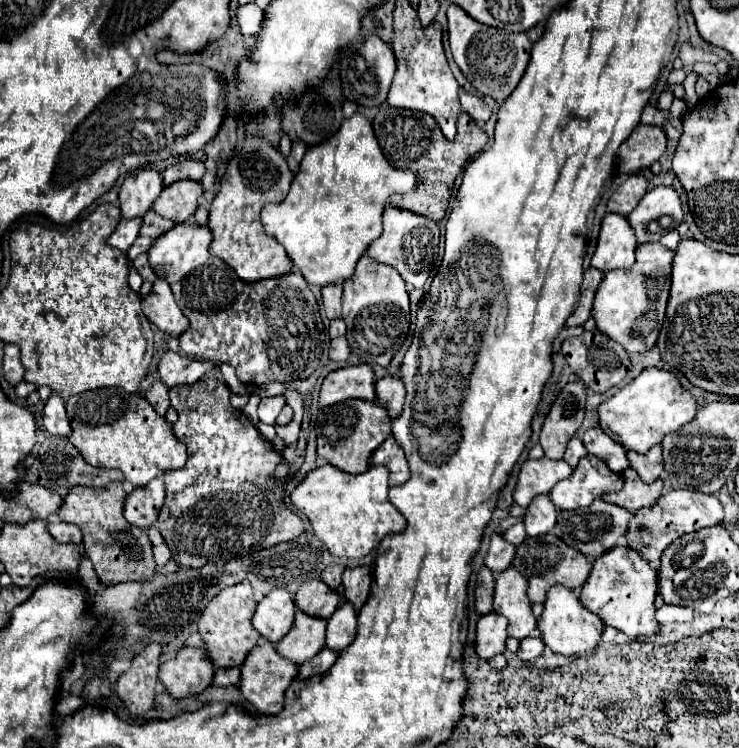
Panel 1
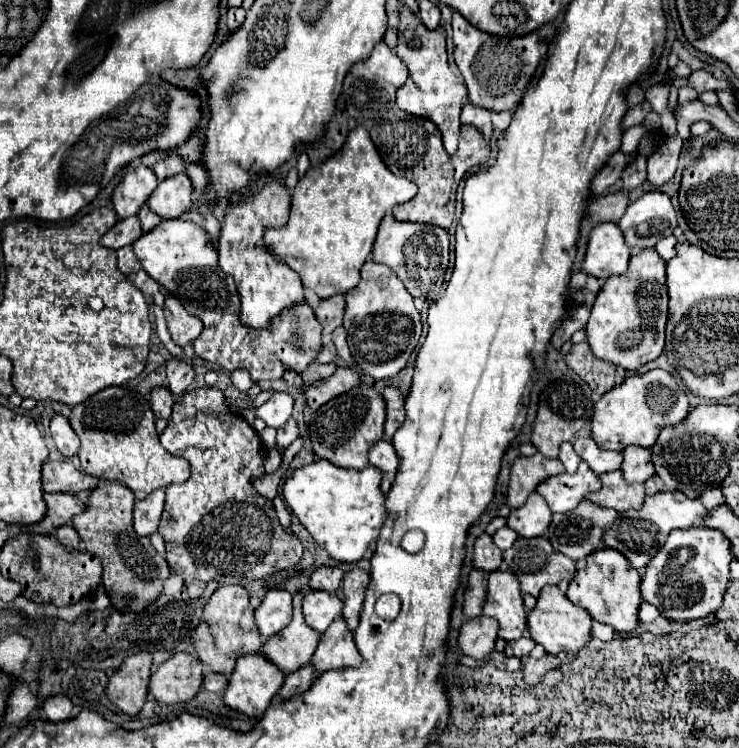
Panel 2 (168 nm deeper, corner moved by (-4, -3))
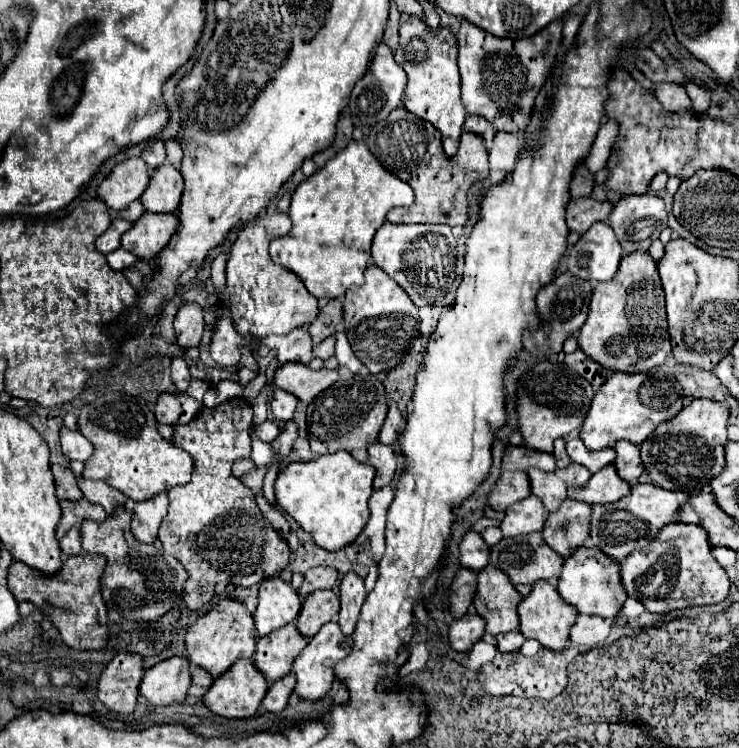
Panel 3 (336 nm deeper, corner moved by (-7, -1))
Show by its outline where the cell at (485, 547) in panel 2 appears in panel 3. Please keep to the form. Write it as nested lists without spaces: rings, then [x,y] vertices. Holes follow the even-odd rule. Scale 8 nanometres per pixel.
[[[469,531],[463,537],[459,561],[461,561],[463,567],[475,569],[475,571],[481,571],[483,567],[487,567],[487,563],[489,563],[489,547],[483,543],[481,533]]]

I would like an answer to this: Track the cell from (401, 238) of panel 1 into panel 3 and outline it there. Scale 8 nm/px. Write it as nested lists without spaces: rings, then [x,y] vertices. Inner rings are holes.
[[[385,221],[373,239],[373,263],[395,279],[409,295],[421,295],[421,285],[453,285],[457,241],[449,225],[405,225]]]

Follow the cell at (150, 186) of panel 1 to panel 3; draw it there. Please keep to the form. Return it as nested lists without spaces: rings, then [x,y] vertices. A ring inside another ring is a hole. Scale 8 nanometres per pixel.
[[[127,159],[111,171],[111,175],[99,185],[97,193],[111,211],[123,211],[135,199],[143,195],[151,181],[151,173],[143,159]]]

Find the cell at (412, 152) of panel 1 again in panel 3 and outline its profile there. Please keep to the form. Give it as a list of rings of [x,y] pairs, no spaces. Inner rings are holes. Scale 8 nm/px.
[[[397,107],[395,111],[391,111],[391,115],[383,121],[377,123],[369,137],[367,137],[367,147],[371,149],[371,153],[383,163],[383,167],[387,171],[391,171],[393,175],[397,175],[399,179],[407,181],[413,191],[415,191],[415,201],[409,207],[395,207],[387,213],[387,221],[391,223],[447,223],[447,225],[463,225],[467,221],[467,191],[473,183],[479,183],[487,177],[489,173],[489,153],[487,147],[483,143],[483,139],[479,139],[479,135],[463,129],[461,135],[461,145],[455,157],[447,157],[443,153],[441,147],[441,133],[425,119],[415,117],[413,113],[409,113],[405,107]]]

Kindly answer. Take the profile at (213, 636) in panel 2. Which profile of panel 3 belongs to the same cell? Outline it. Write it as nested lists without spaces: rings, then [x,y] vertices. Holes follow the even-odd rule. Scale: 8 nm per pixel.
[[[221,597],[217,605],[211,607],[205,615],[201,615],[185,635],[189,661],[209,671],[213,677],[223,675],[235,659],[251,659],[255,653],[257,643],[257,631],[253,623],[253,613],[245,607],[243,601],[233,597]]]

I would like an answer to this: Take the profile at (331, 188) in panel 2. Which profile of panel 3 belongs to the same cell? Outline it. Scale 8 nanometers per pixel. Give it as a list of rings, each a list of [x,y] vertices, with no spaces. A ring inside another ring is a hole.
[[[349,141],[349,145],[343,151],[339,151],[333,159],[329,159],[323,169],[307,177],[295,189],[289,207],[293,229],[285,237],[277,239],[277,243],[273,245],[273,257],[283,267],[291,269],[305,283],[307,291],[319,301],[343,297],[349,287],[363,283],[363,271],[371,261],[373,235],[385,223],[385,215],[389,213],[389,209],[411,203],[413,189],[409,187],[409,183],[389,173],[379,163],[379,159],[369,153],[365,141]]]

